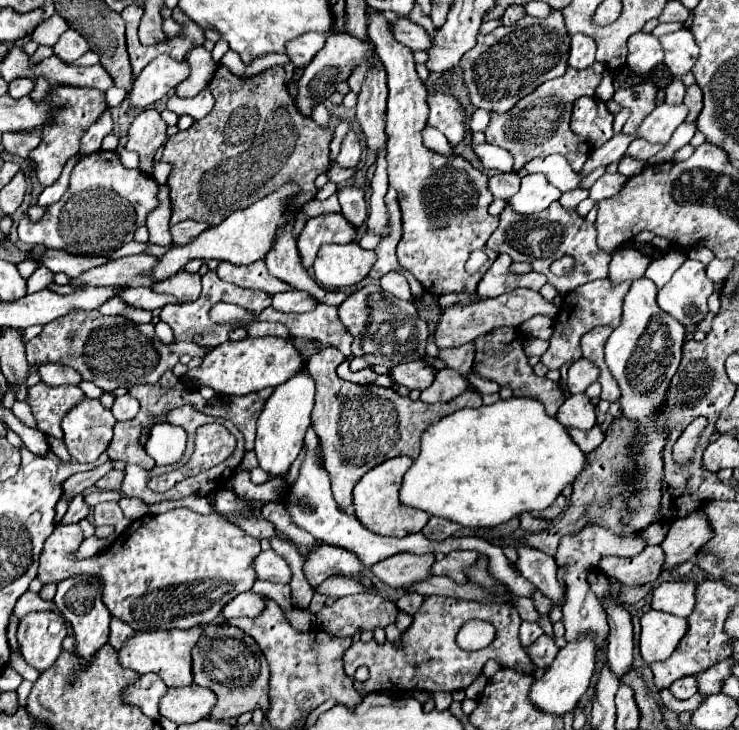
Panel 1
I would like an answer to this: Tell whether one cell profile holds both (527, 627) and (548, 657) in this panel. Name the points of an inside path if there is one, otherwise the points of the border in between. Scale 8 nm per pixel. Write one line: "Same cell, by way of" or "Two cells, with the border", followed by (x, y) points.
Two cells, with the border (525, 649), (529, 648), (540, 636), (542, 636), (543, 633)

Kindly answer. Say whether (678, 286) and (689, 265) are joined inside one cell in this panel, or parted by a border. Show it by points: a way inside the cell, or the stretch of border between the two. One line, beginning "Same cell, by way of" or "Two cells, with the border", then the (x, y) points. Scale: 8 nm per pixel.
Same cell, by way of (679, 275)

